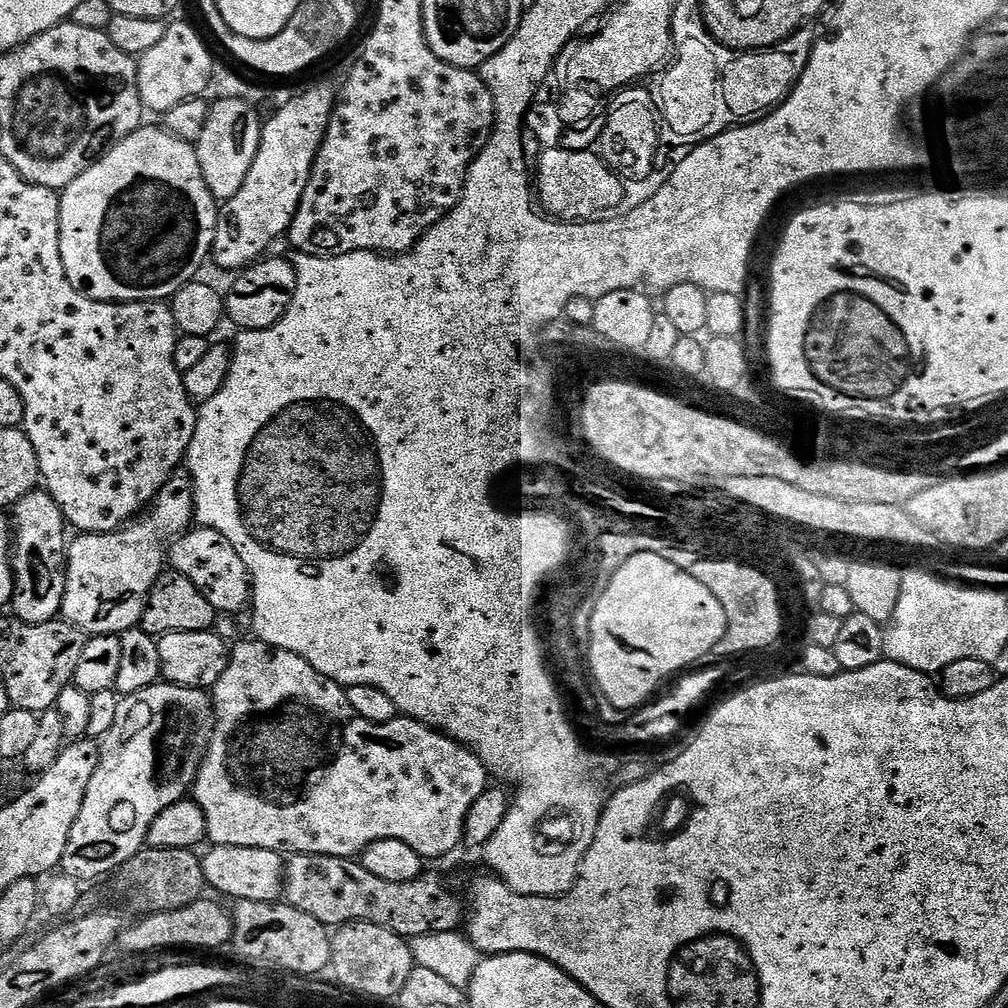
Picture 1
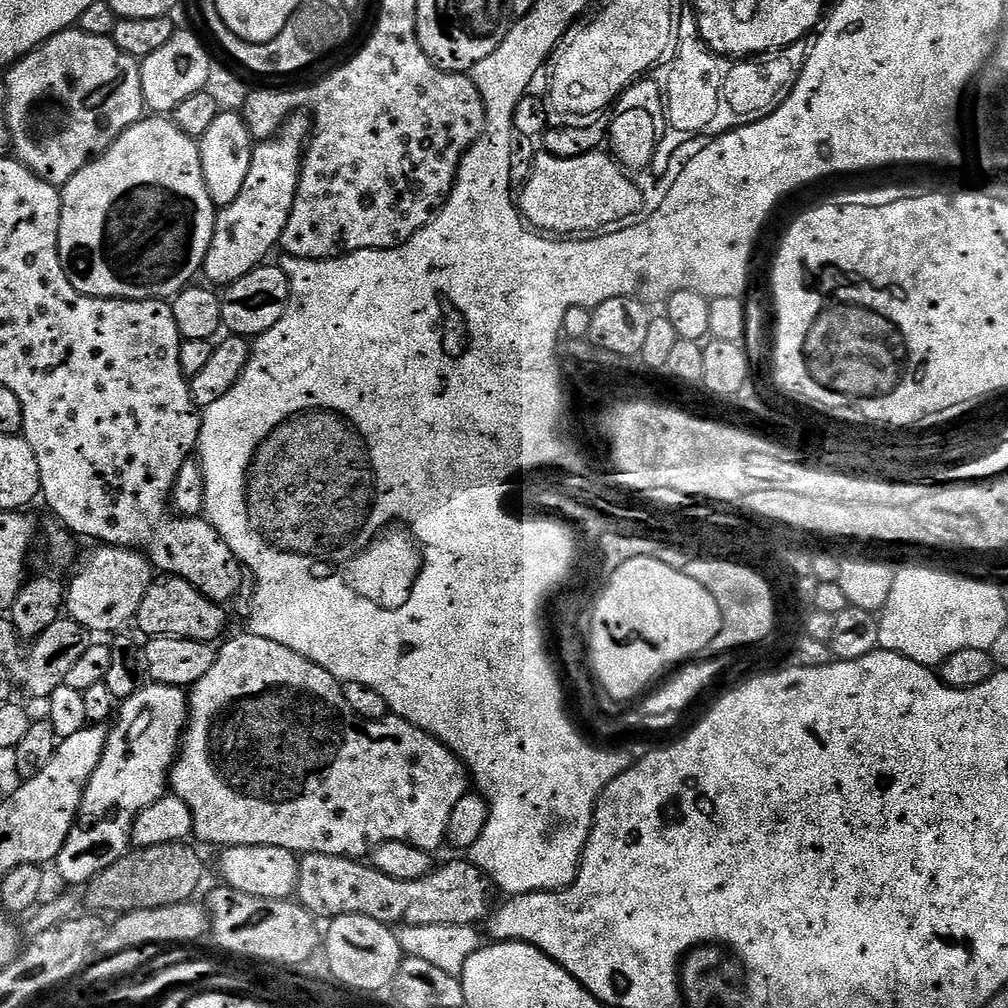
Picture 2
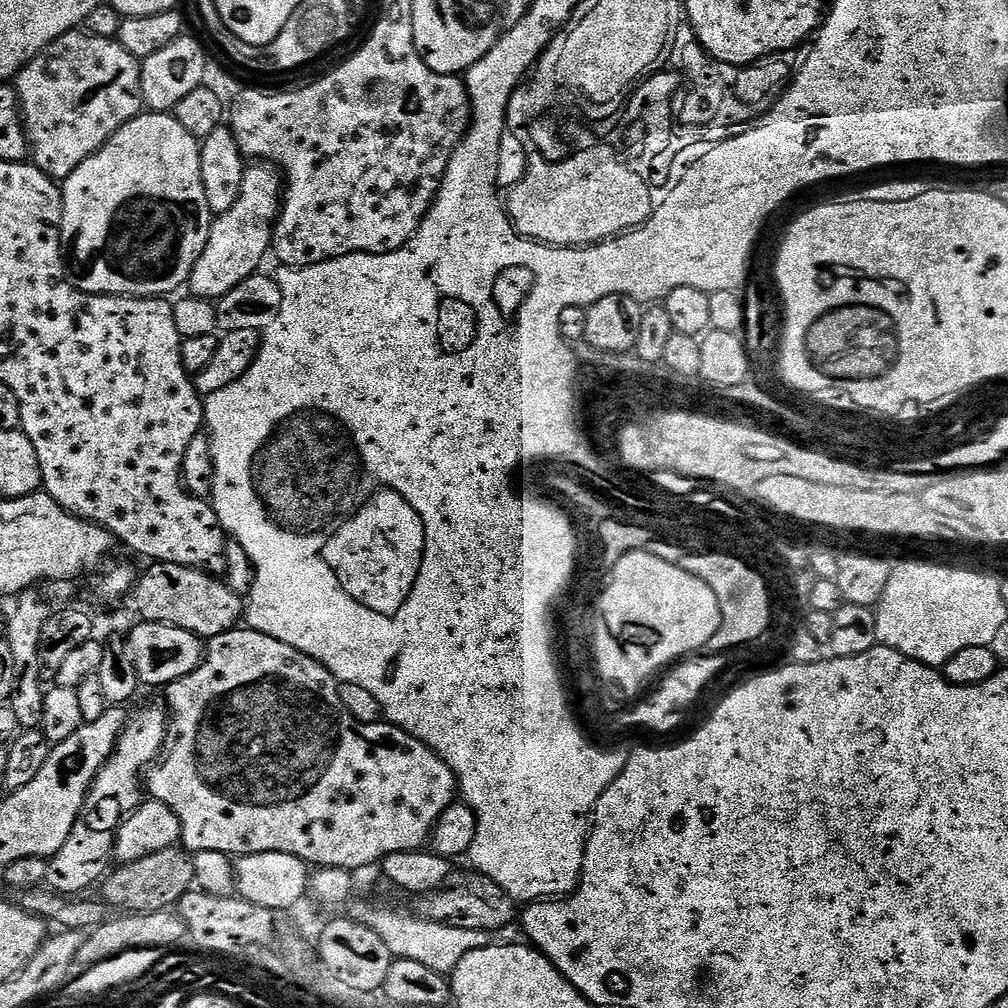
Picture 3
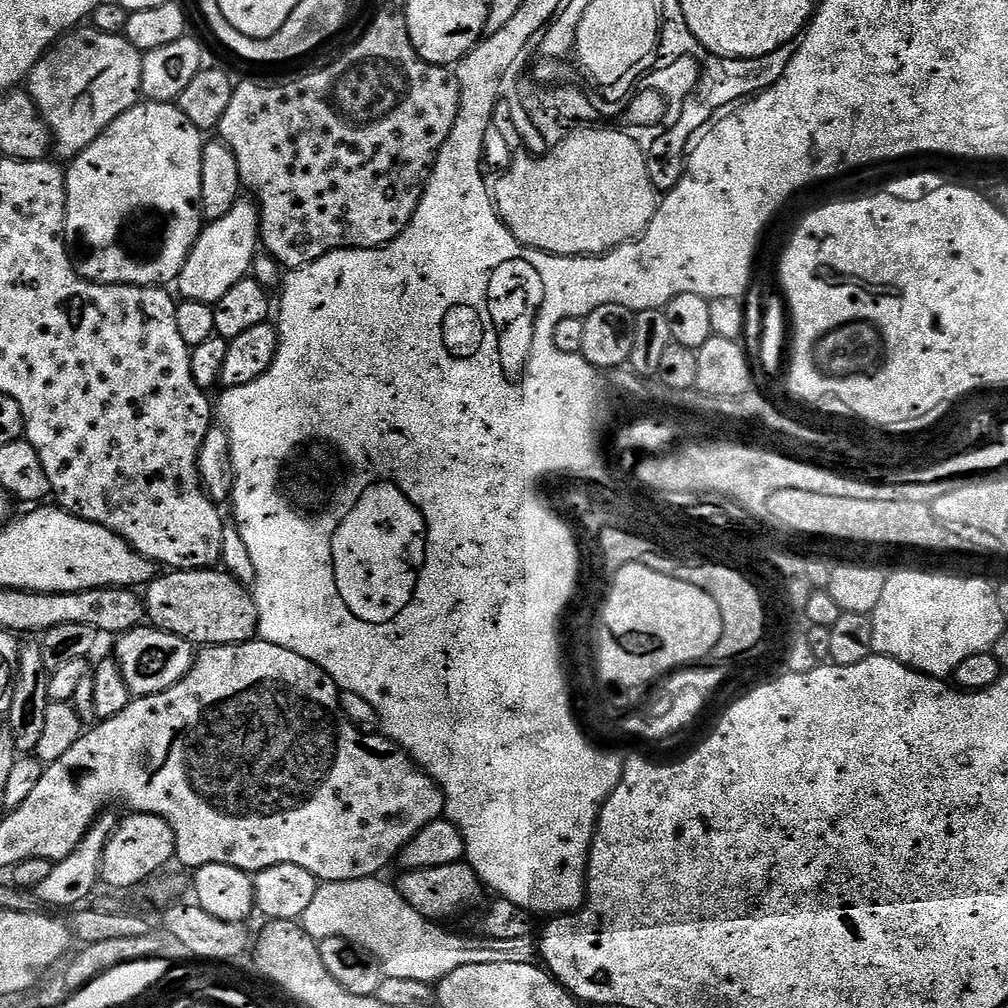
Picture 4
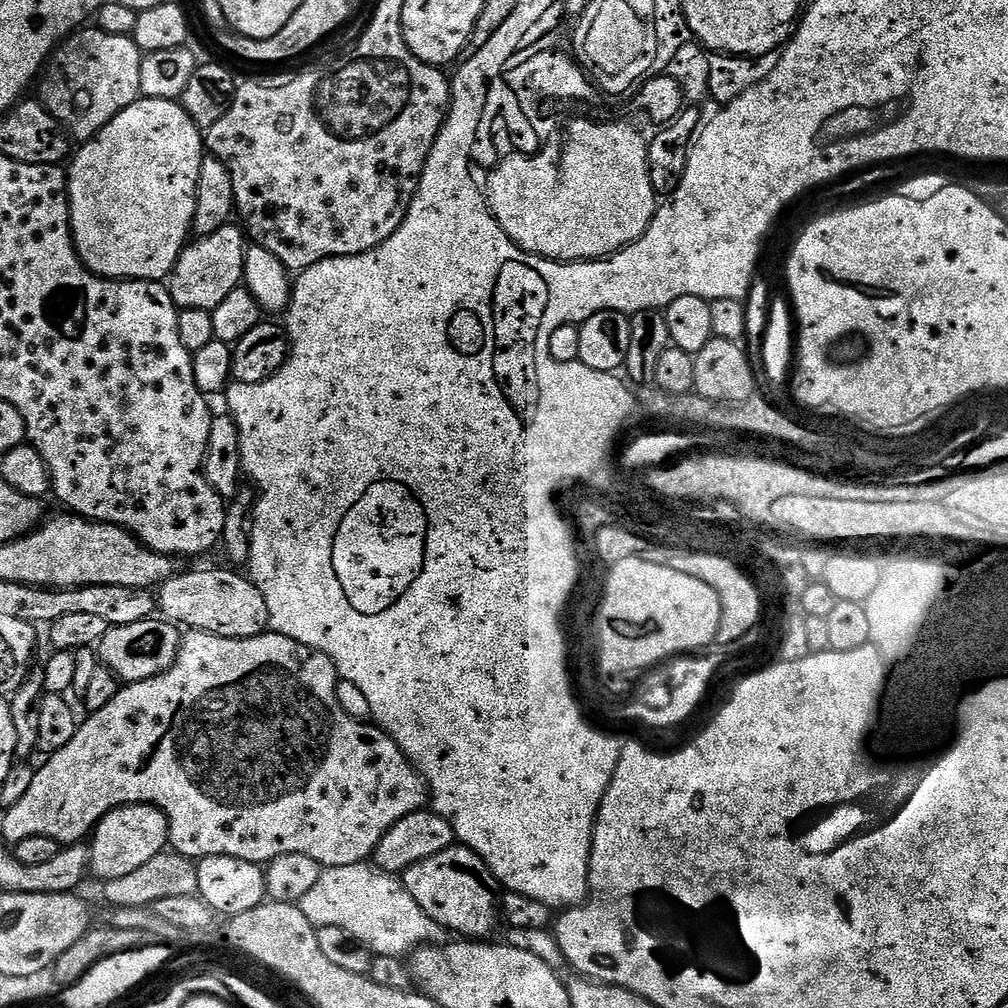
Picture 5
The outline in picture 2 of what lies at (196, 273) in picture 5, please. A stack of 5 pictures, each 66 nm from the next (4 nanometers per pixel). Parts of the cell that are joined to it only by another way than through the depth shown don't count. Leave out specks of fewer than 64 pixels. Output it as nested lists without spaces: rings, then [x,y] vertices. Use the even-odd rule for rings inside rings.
[[[293,114],[284,121],[275,136],[261,140],[252,149],[250,174],[242,192],[234,202],[219,209],[216,214],[216,229],[210,242],[210,250],[204,259],[203,275],[213,280],[213,285],[227,286],[238,278],[250,274],[250,270],[260,267],[269,259],[268,251],[280,244],[280,236],[290,218],[298,182],[300,165],[304,159],[306,137],[310,132],[307,115]],[[216,283],[216,284],[215,284]]]

